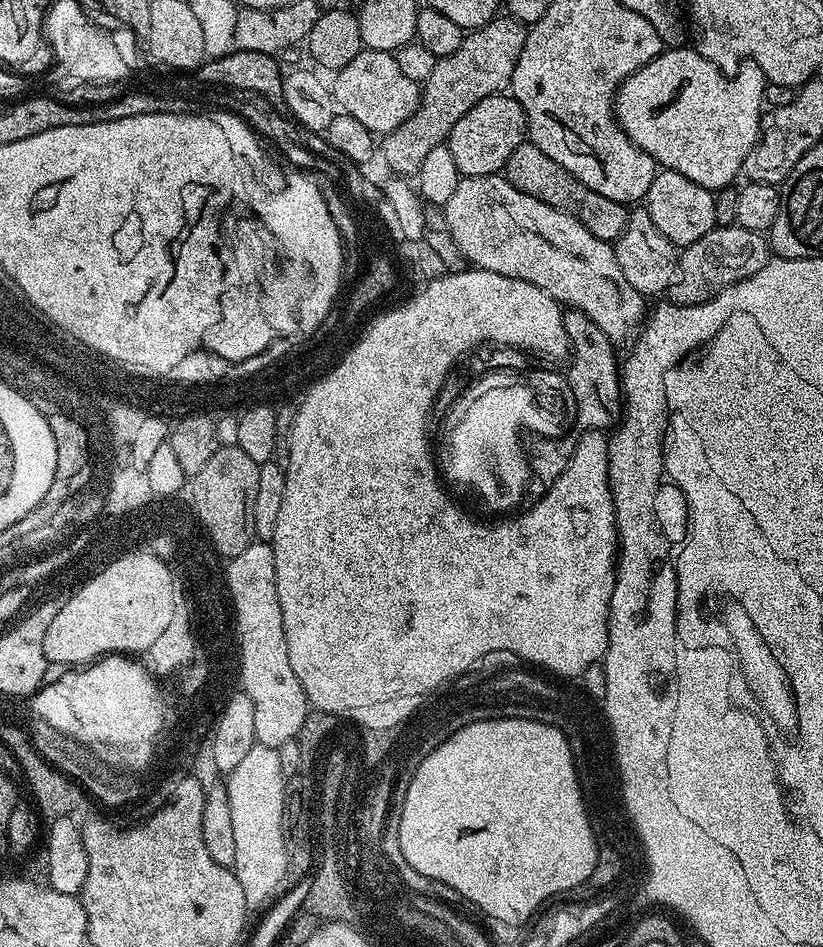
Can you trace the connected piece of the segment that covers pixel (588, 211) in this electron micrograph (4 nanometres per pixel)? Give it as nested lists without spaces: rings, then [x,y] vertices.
[[[531,142],[520,144],[518,150],[510,154],[502,175],[518,190],[578,218],[578,222],[582,222],[582,226],[586,226],[586,230],[590,230],[594,238],[615,242],[624,229],[624,223],[628,221],[629,209],[625,205],[610,198],[602,198],[602,194],[594,194],[590,186],[582,186],[578,178],[562,170],[562,166],[554,162],[554,158],[546,158],[546,154],[542,154],[542,150],[538,150],[538,146]]]

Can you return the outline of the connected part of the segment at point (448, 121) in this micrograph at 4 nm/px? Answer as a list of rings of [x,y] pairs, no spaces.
[[[498,14],[492,23],[469,31],[454,54],[439,57],[430,78],[422,85],[419,110],[402,126],[383,137],[382,156],[384,152],[389,170],[400,176],[415,177],[426,154],[430,154],[434,146],[447,141],[450,130],[454,130],[458,118],[462,118],[470,106],[478,106],[482,98],[507,93],[511,89],[514,66],[518,66],[518,54],[522,54],[527,33],[528,28],[514,17]]]

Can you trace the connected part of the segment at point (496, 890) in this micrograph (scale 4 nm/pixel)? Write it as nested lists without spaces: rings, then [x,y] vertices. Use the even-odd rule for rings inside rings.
[[[503,719],[498,722],[481,722],[480,724],[475,724],[475,726],[465,726],[464,728],[458,730],[456,733],[450,734],[446,737],[440,745],[438,745],[423,761],[418,765],[415,774],[413,774],[413,780],[409,784],[409,789],[406,790],[405,802],[401,808],[401,828],[400,828],[400,850],[401,854],[405,856],[406,862],[418,870],[419,874],[429,876],[430,879],[435,880],[438,876],[445,876],[446,882],[443,887],[448,889],[451,884],[456,884],[457,897],[462,898],[465,896],[470,903],[476,908],[481,908],[486,915],[492,920],[497,920],[500,924],[524,924],[544,903],[547,902],[551,896],[556,896],[559,892],[568,892],[571,888],[576,888],[579,884],[587,885],[590,881],[592,871],[594,870],[595,860],[596,860],[596,840],[595,834],[592,832],[591,822],[589,820],[588,810],[585,807],[584,794],[581,792],[580,780],[577,776],[576,771],[576,761],[572,757],[572,745],[569,738],[563,736],[559,732],[560,728],[555,724],[544,724],[542,721],[532,721],[532,720],[518,720],[518,719]]]

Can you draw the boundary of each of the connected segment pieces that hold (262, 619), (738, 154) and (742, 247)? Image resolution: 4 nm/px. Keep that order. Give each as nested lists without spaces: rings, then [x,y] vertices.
[[[253,542],[234,557],[232,563],[234,602],[240,608],[240,627],[242,633],[242,682],[247,685],[244,693],[254,702],[254,734],[257,744],[280,748],[282,742],[297,739],[302,724],[306,721],[310,705],[302,690],[302,682],[290,666],[290,654],[286,650],[286,634],[282,626],[282,610],[278,606],[276,575],[274,574],[274,554],[271,543]]]
[[[695,47],[670,48],[622,81],[616,92],[614,111],[622,131],[646,150],[661,169],[682,174],[682,178],[690,178],[690,182],[698,182],[703,188],[719,190],[737,183],[736,175],[743,173],[746,158],[758,142],[760,117],[766,108],[765,85],[763,70],[756,63],[741,63],[729,74],[702,58]]]
[[[739,226],[711,228],[698,242],[683,245],[676,257],[676,273],[666,296],[671,303],[687,306],[712,300],[719,292],[762,270],[770,259],[770,244],[761,233]]]

